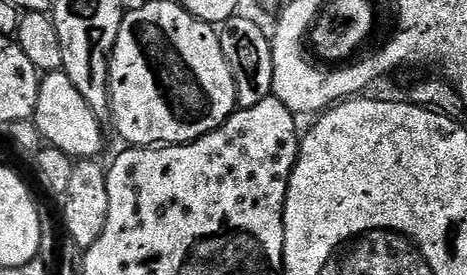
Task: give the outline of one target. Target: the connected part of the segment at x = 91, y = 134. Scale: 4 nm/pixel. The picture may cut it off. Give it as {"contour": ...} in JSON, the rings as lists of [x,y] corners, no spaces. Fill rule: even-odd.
{"contour":[[[46,72],[38,84],[38,103],[33,116],[34,127],[38,130],[43,143],[55,146],[69,158],[75,160],[94,160],[102,150],[103,123],[88,108],[84,96],[76,92],[76,84],[61,72]]]}

